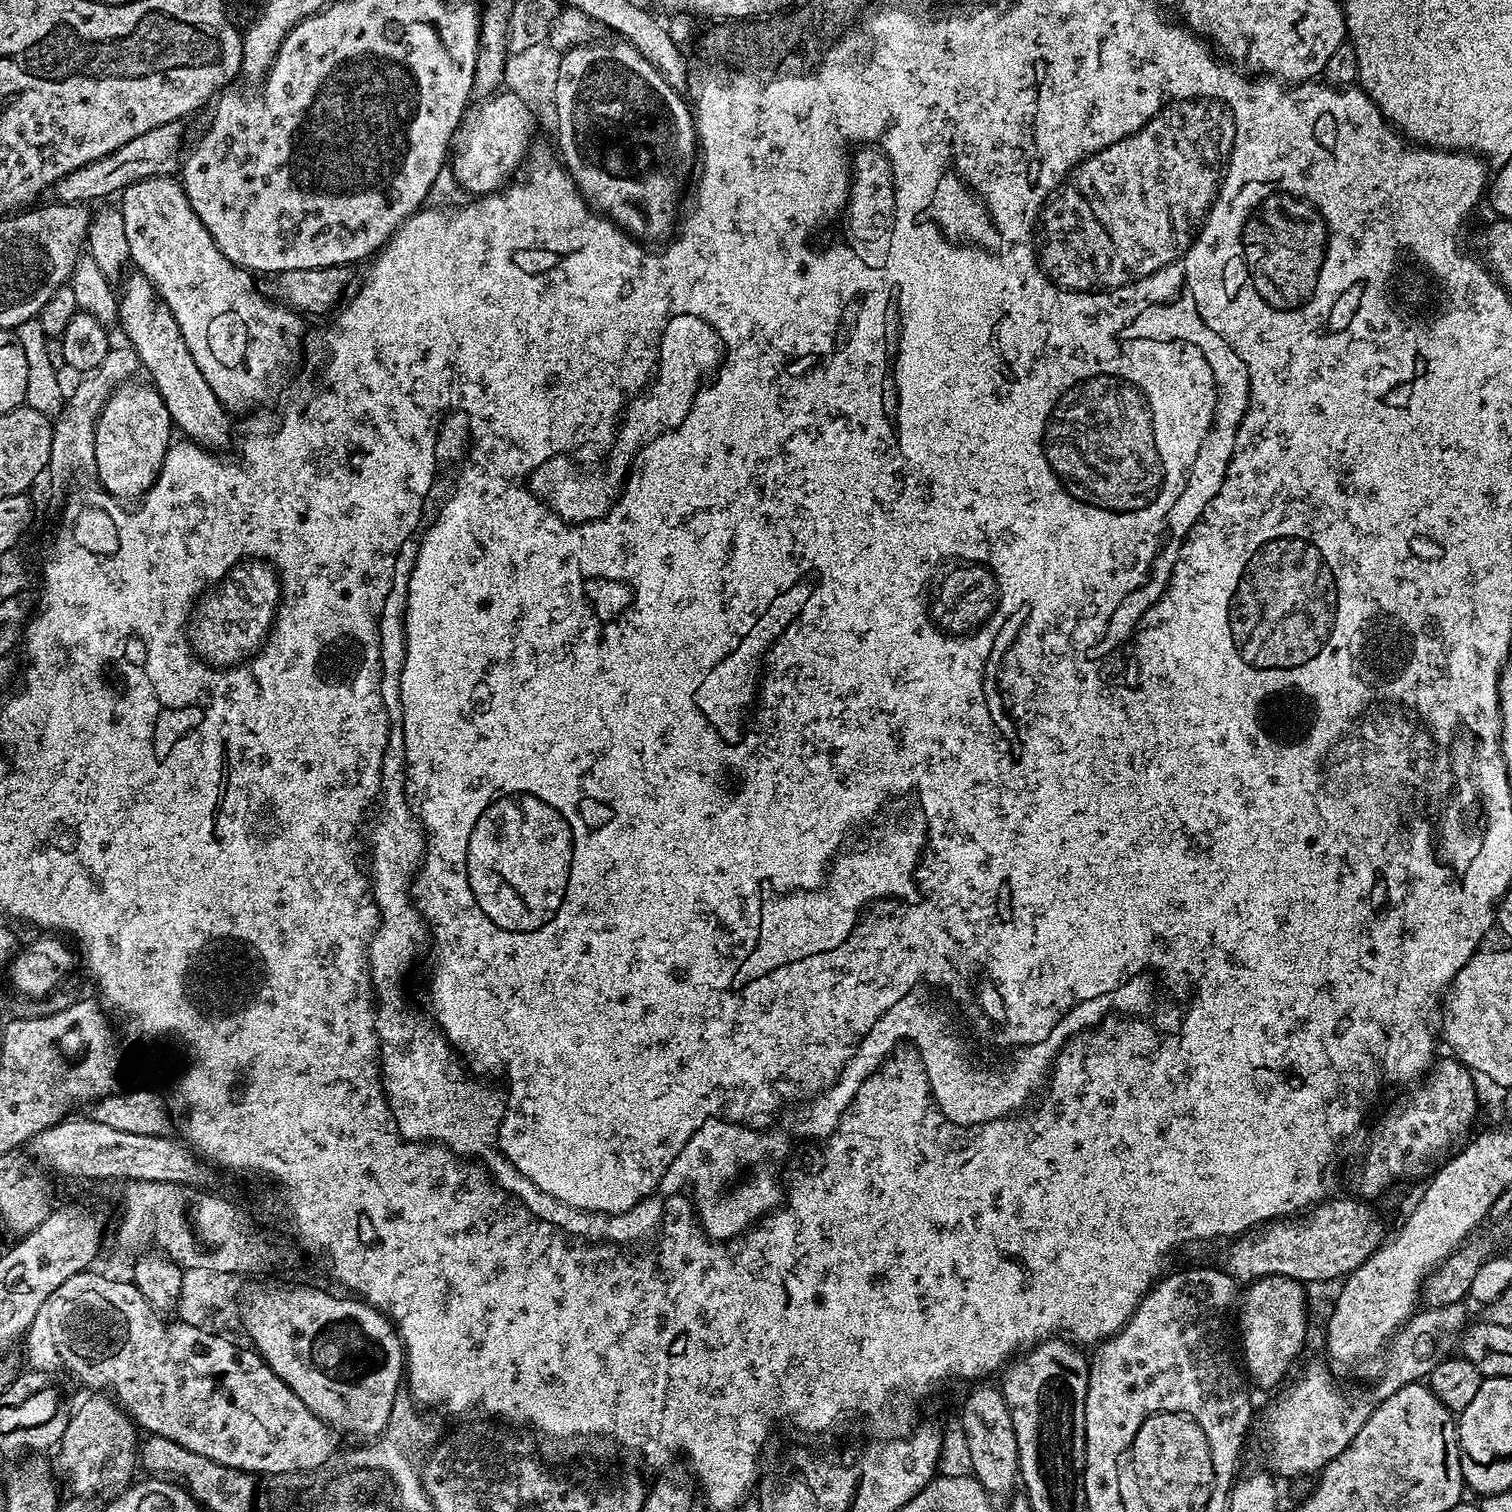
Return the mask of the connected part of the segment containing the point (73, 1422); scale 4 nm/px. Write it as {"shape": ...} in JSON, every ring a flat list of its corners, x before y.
{"shape":[[92,1394,88,1401,73,1414,64,1424,65,1433,55,1453,55,1467,68,1479,71,1490,77,1497,100,1498,103,1492,109,1494,119,1493,133,1483,132,1471,138,1468,138,1429,132,1419,125,1414,123,1408,116,1403,115,1399,104,1394]]}

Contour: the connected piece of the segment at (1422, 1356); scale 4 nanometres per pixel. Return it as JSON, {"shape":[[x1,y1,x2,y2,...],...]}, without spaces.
{"shape":[[1459,1303,1417,1311,1392,1337,1386,1352,1388,1361,1384,1364,1384,1373,1381,1374,1376,1389,1373,1392,1360,1392,1352,1401,1348,1401,1343,1390,1336,1385,1336,1380,1332,1377,1333,1369,1327,1363,1310,1365,1297,1378,1296,1384,1290,1385,1277,1398,1276,1405,1265,1414,1264,1421,1260,1424,1264,1452,1268,1455,1267,1467,1277,1477,1323,1472,1331,1460,1338,1458,1338,1454,1342,1454,1342,1450,1354,1442,1358,1430,1366,1426,1370,1414,1380,1401,1402,1390,1402,1386,1423,1381,1431,1374,1438,1363,1438,1355,1428,1345,1428,1340,1444,1340,1452,1335,1455,1337,1470,1320,1464,1307,1463,1303]]}

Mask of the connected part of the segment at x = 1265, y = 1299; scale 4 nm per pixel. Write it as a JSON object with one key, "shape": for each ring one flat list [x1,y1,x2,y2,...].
{"shape":[[1266,1276,1261,1280,1253,1281,1247,1288,1249,1289,1245,1296,1243,1293,1238,1308,1243,1348,1240,1356,1249,1379,1251,1381,1253,1379,1260,1388,1272,1388,1283,1378,1304,1346,1308,1332,1308,1304,1305,1294,1307,1291,1299,1281,1285,1276]]}

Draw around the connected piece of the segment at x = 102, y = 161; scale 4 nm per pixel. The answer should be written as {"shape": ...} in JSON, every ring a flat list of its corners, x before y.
{"shape":[[175,120,166,126,154,126,154,130,146,130,146,134,138,134,138,138,126,142,126,146,118,146,118,150,114,150,110,154,106,154,106,158,98,158,98,162,90,162,86,166,82,166,78,170,74,170,70,174,66,174,66,178,62,178,54,186,55,199,62,204,80,204,88,202,84,200,100,200,96,202,104,202,107,196,115,197,117,194,123,193,124,189,130,187,138,180,145,180,150,176,172,176,173,173,181,167,182,164,182,148,180,152,180,127,181,121]]}

